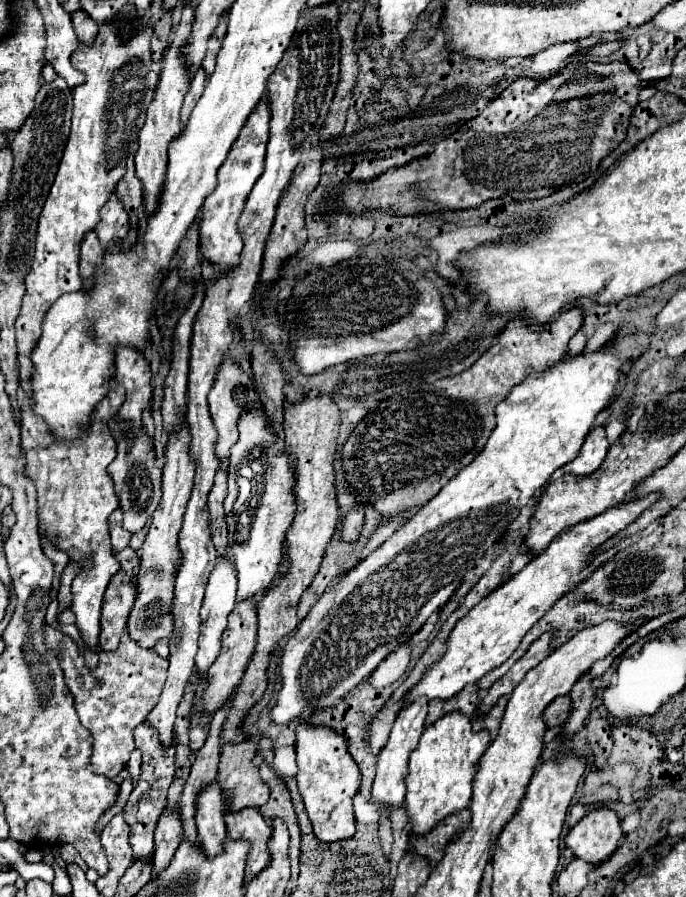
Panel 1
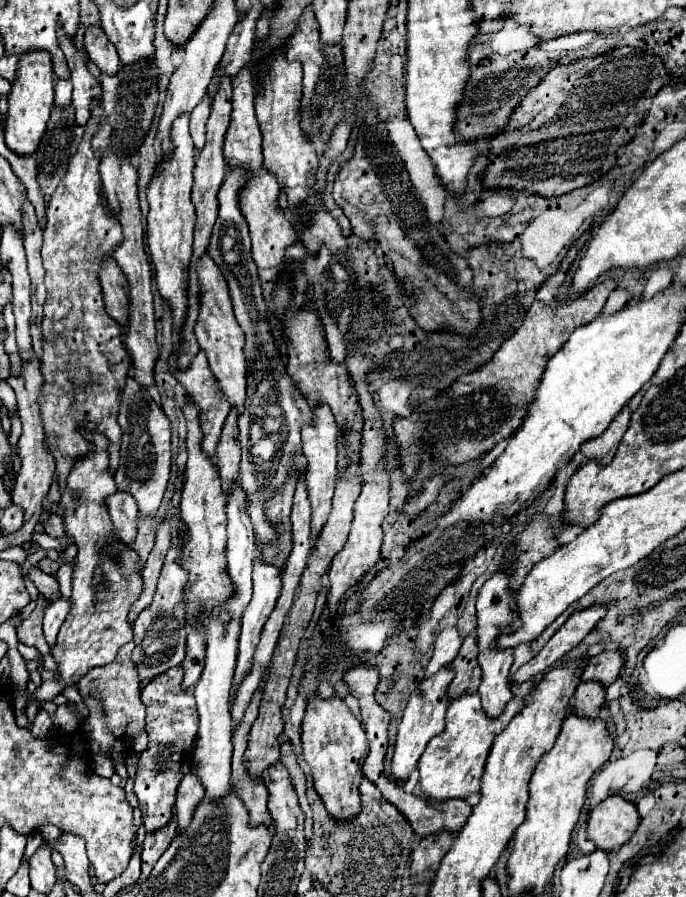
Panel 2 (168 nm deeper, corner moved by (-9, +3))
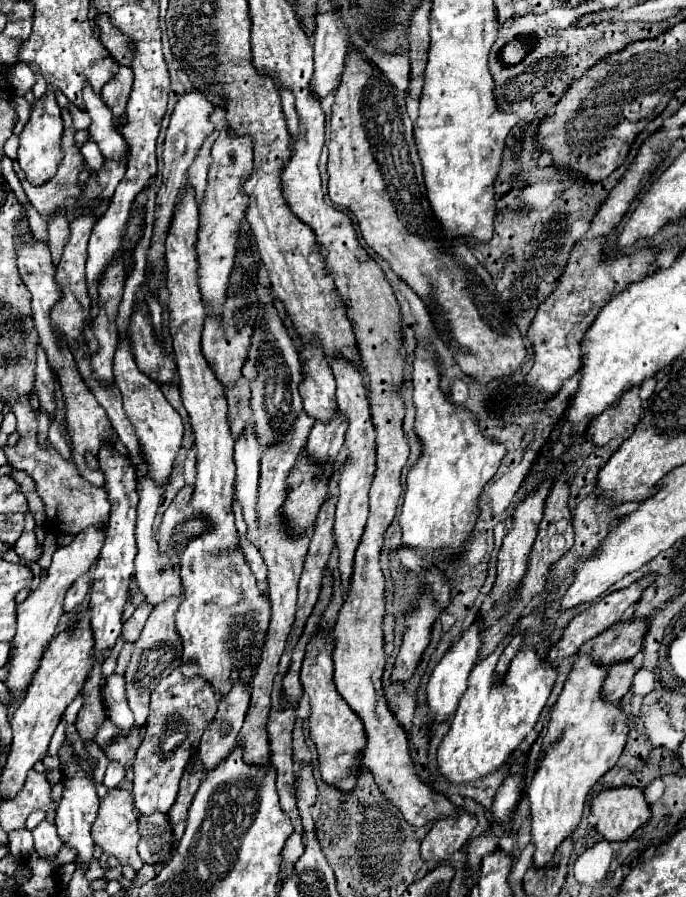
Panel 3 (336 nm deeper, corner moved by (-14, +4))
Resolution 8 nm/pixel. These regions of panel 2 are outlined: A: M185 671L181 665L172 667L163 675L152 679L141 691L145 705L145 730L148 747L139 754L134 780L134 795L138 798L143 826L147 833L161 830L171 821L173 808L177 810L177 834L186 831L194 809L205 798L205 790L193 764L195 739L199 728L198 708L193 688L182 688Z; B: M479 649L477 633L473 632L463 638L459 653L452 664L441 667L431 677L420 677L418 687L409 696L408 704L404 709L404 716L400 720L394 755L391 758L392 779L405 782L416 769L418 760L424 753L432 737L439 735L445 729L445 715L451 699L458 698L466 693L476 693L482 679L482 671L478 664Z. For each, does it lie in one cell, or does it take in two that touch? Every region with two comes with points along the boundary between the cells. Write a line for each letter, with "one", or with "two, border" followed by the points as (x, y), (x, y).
A: two, border (193, 764), (177, 784), (175, 807)
B: two, border (452, 664), (454, 676), (446, 692), (450, 699)

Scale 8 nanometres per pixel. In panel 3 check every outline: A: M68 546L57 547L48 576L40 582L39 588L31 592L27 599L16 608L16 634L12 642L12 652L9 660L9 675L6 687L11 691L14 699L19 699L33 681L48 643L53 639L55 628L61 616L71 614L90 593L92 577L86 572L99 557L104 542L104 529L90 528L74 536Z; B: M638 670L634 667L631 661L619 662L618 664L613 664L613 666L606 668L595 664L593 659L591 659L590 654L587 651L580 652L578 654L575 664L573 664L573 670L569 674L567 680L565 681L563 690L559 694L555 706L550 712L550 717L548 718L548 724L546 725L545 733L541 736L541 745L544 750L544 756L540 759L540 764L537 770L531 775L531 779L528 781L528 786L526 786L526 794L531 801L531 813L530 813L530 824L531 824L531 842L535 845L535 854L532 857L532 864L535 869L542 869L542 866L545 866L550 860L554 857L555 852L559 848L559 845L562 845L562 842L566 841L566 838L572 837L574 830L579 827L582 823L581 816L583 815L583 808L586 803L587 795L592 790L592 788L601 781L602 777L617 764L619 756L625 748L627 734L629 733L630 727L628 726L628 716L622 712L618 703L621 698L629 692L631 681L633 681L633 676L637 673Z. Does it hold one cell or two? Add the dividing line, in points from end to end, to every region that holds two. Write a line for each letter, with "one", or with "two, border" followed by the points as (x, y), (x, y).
A: two, border (85, 572), (66, 590), (62, 604), (63, 612)
B: two, border (608, 668), (600, 688), (601, 697), (605, 701), (617, 703)

